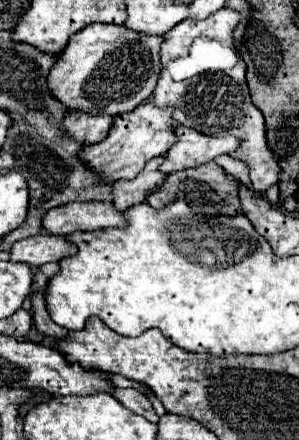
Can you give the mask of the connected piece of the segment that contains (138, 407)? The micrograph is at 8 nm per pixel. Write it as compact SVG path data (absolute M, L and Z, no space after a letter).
M114 388L112 394L114 394L114 398L116 398L118 402L122 402L130 412L134 412L134 414L138 414L138 416L144 416L148 422L154 422L154 424L158 422L156 412L152 410L148 398L146 398L142 392L138 392L138 390L134 390L134 388L126 388L126 390Z

